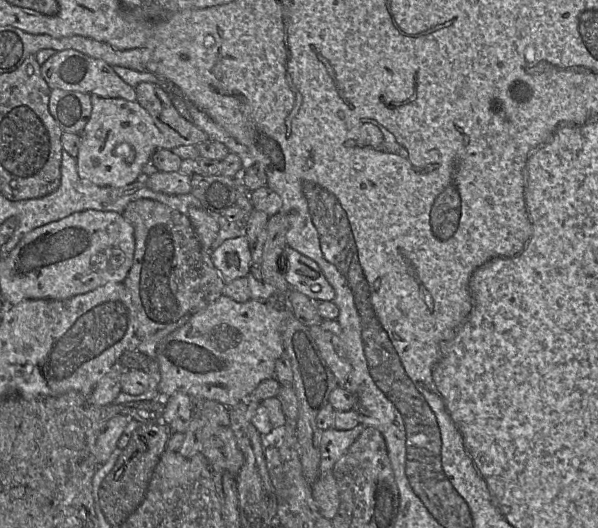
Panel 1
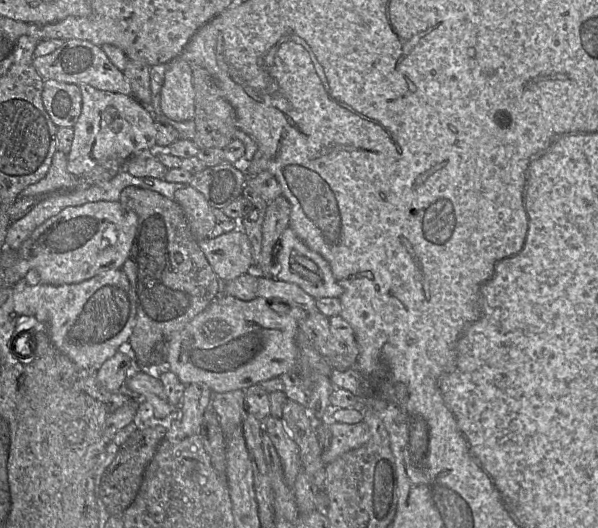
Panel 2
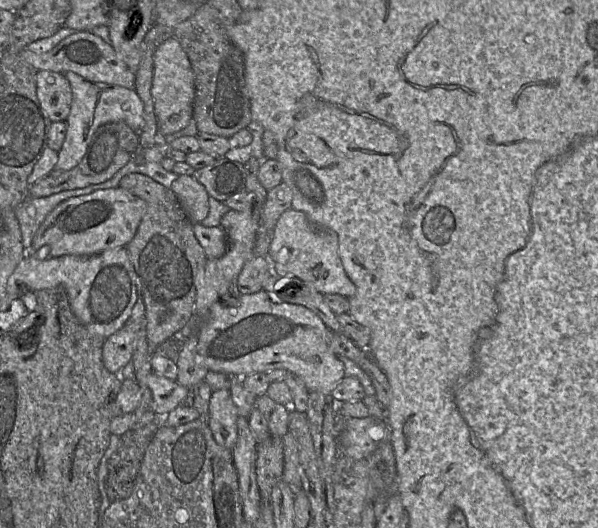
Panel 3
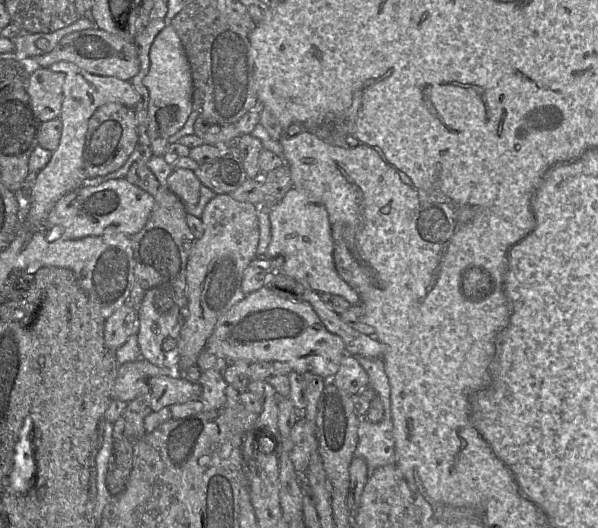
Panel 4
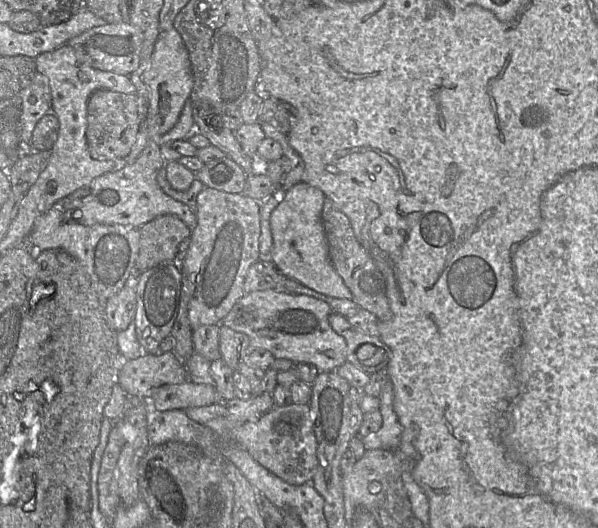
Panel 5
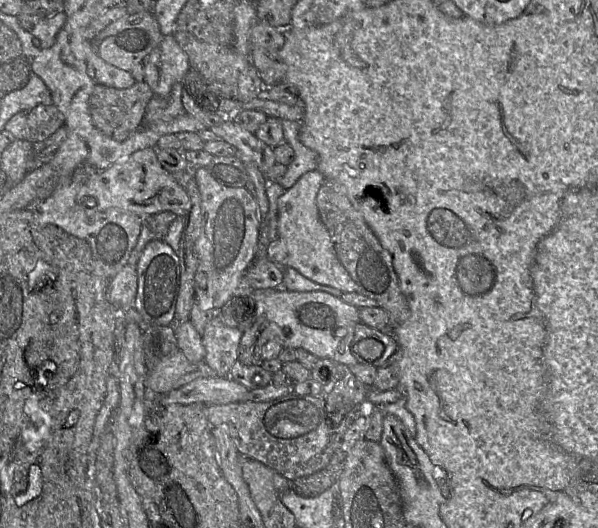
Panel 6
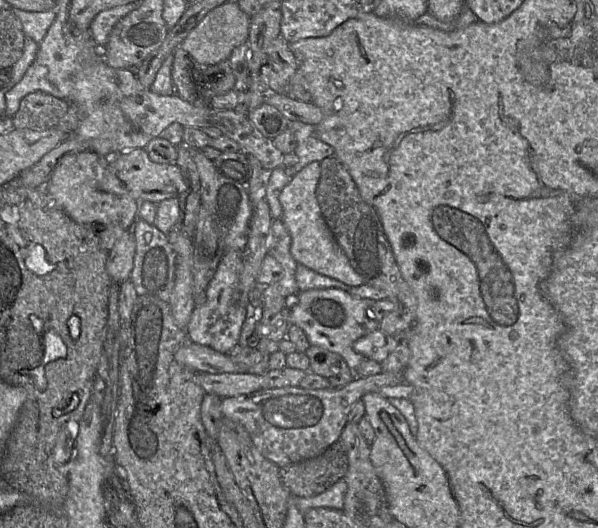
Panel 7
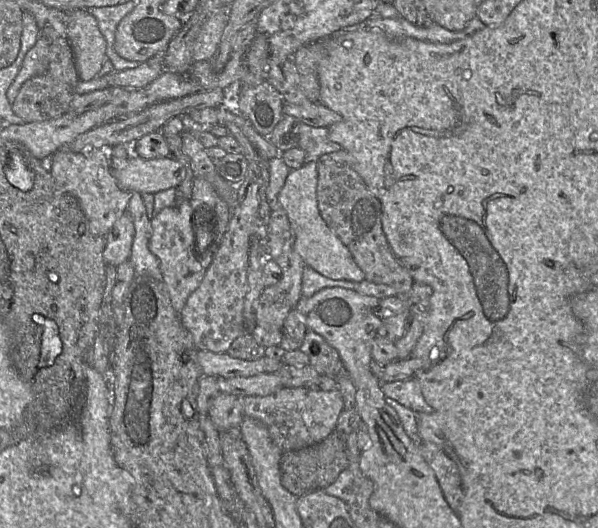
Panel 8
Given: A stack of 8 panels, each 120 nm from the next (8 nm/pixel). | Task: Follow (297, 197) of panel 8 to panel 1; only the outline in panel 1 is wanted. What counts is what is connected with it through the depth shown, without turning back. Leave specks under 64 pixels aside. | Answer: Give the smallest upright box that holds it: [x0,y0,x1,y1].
[283,245,335,301]

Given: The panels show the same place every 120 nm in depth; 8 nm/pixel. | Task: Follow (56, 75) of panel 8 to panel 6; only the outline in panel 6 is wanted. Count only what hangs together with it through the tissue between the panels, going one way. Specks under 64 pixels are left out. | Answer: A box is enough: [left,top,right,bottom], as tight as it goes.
[25,104,64,144]

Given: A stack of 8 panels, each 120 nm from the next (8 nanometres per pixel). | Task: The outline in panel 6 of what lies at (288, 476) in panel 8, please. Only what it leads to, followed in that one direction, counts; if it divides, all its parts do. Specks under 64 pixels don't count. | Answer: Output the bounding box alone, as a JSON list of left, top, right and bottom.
[290,449,346,497]

